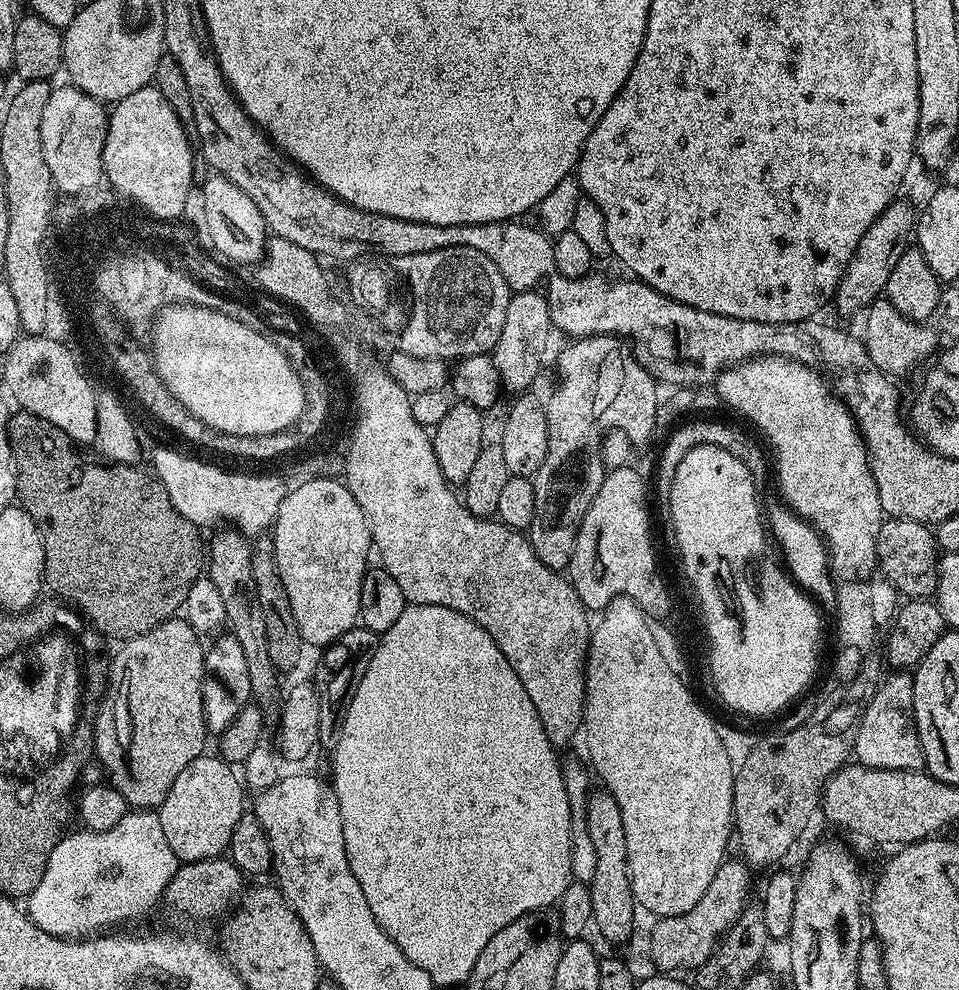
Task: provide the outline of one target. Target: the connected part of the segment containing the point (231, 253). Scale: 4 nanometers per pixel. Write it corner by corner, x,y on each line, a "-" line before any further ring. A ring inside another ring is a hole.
215,174
209,177
204,184
204,224
208,227
208,236
212,239
213,246
221,252
219,255
225,261
233,265
255,265
263,257
270,236
258,206
254,206
249,196
242,194
242,190
238,190
238,186
234,186
234,182
226,177

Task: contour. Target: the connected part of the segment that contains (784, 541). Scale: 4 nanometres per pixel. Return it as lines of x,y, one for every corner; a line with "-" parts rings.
770,503
763,513
769,535
773,538
779,550
789,577
795,580
796,584
808,595
814,597
821,609
835,609
837,596
832,580
827,545
823,537
809,522
796,515
787,504

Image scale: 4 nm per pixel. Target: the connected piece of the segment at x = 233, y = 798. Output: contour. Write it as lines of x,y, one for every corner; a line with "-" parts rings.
201,754
174,778
174,786
166,794
161,802
158,815
162,822
162,834
166,834
166,842
170,842
170,850
174,850
177,861
193,864
199,860
215,860
223,857
228,852
228,844
234,834
234,826
238,826
240,817
245,815
244,792
245,785
233,765
220,759
219,755

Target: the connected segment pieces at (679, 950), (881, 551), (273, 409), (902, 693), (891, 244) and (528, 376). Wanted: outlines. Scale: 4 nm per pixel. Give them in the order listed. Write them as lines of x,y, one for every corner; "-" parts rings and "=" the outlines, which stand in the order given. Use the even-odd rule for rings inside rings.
725,859
718,874
714,874
714,882
706,886
706,894
702,894
702,898
694,902
694,910
686,910
686,914
677,916
662,916
655,921
648,948
652,951
652,960
660,967
657,969
661,973
680,974
683,968
695,970
711,958
725,932
750,904
748,895
752,892
751,875
753,873
742,859
=
885,519
884,525
878,530
876,556
878,571
892,583
901,597
928,598
935,593
941,553
936,547
936,537
929,525
920,524
916,520
=
192,304
161,309
150,325
150,351
156,373
170,394
190,415
217,432
240,436
272,435
298,422
306,407
306,384
293,361
288,360
274,342
224,312
=
896,670
891,674
883,677
876,695
870,701
870,706
862,715
854,756
859,763
868,768
920,770
924,768
924,755
914,718
913,673
908,670
=
897,198
890,206
886,206
886,210
882,210
882,214
878,214
870,230
862,234
862,242
858,242
858,250
854,250
836,288
834,305
836,304
837,310
842,315
852,316
855,312
863,313
868,305
884,296
884,287
886,282
890,282
890,273
894,271
898,258
902,258
904,251
910,247
910,241
916,231
917,219
917,209
915,207
912,209
903,198
=
540,290
512,292
506,306
506,322
503,323
501,337
490,355
494,366
498,366
503,387
520,394
536,380
540,367
544,364
544,351
548,348
548,335
553,335
552,319
547,295

